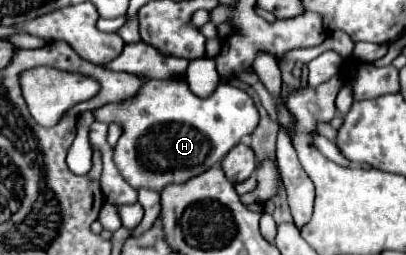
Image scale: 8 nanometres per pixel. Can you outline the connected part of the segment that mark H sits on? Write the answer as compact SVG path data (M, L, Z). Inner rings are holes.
M185 78L147 82L137 96L95 110L95 118L105 124L123 124L125 132L115 146L115 164L135 190L151 188L157 192L171 182L189 180L217 166L259 124L259 112L243 90L219 84L209 98L199 98L189 90Z

